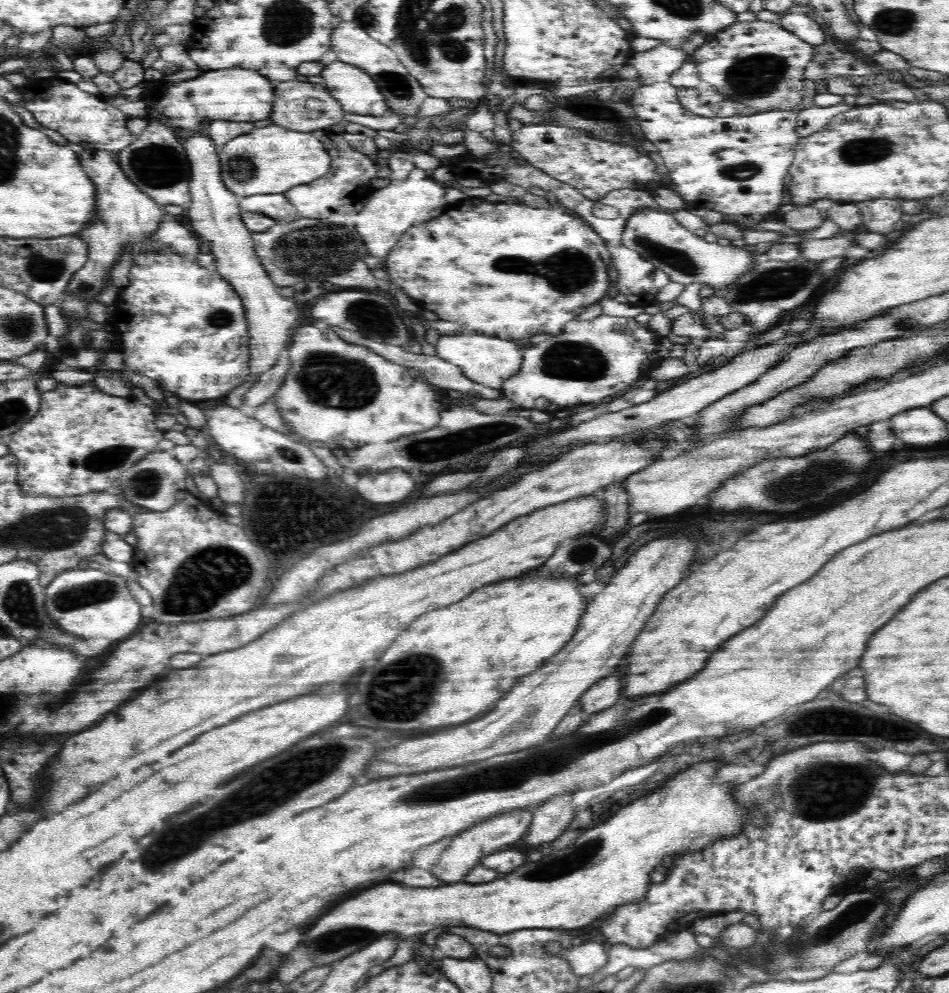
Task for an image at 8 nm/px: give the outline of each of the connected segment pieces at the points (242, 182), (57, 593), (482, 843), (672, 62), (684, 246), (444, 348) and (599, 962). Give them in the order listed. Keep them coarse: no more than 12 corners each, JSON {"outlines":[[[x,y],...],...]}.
{"outlines":[[[266,126],[218,148],[239,197],[330,170],[312,133]],[[60,572],[47,614],[78,638],[132,636],[142,612],[126,579]],[[532,807],[500,812],[454,838],[429,871],[462,883],[484,856],[523,838]],[[665,43],[631,52],[629,63],[644,86],[670,82],[687,60]],[[642,208],[622,244],[678,284],[738,282],[752,245],[708,243]],[[476,332],[440,338],[438,356],[500,388],[522,366],[514,342]],[[600,942],[573,946],[565,959],[576,976],[608,964]]]}

